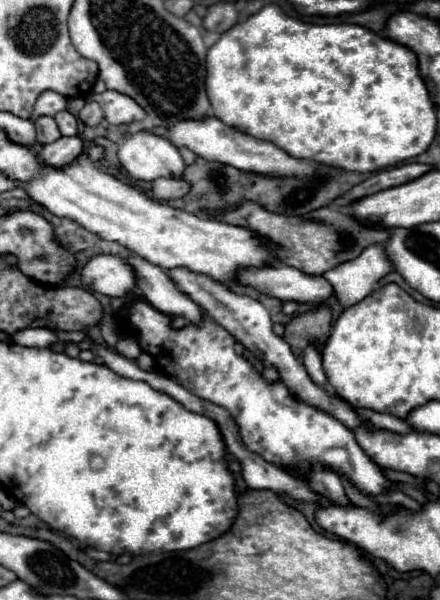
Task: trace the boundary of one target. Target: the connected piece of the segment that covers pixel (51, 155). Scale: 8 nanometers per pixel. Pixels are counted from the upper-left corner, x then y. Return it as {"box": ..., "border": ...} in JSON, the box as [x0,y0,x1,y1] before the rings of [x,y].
{"box":[39,137,83,167],"border":[[[59,137],[57,141],[43,145],[39,153],[39,161],[51,167],[63,167],[71,163],[83,151],[83,143],[79,137]]]}

